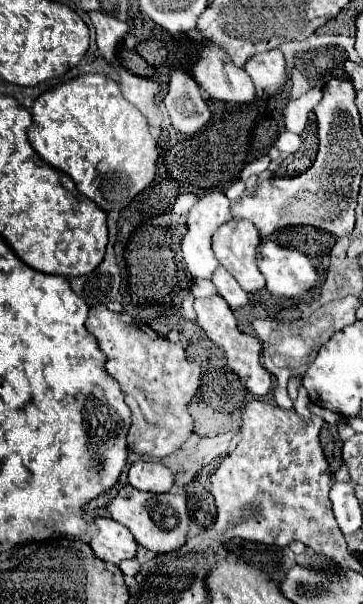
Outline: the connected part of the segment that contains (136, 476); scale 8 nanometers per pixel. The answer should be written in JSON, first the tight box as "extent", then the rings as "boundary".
{"extent":[127,460,173,492],"boundary":[[[137,460],[129,468],[127,476],[129,484],[137,490],[145,492],[169,492],[173,486],[173,474],[169,468],[165,468],[161,462],[155,460]]]}

